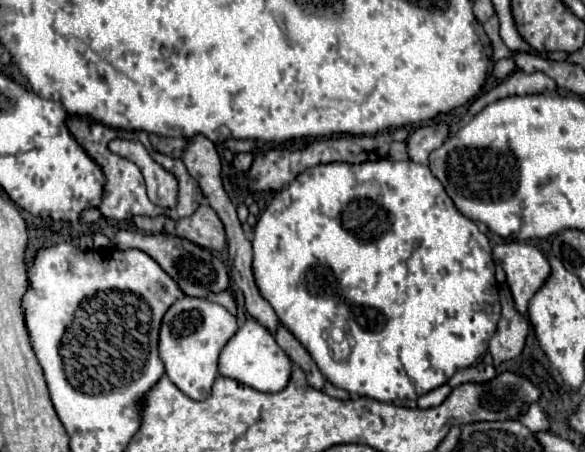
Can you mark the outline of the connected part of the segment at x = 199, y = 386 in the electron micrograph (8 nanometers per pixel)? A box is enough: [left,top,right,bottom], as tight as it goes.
[160,296,238,400]

